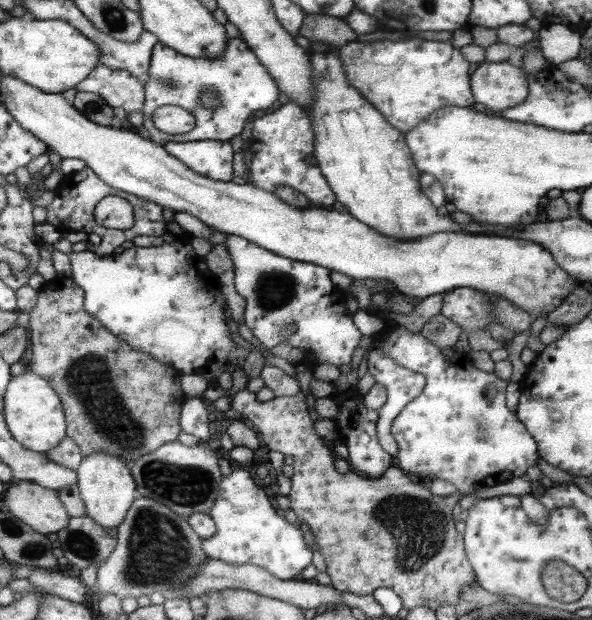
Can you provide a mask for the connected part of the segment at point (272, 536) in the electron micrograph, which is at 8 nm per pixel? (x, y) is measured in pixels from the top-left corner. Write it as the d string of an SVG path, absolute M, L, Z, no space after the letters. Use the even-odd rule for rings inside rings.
M233 466L233 472L223 476L221 494L217 498L217 506L211 510L211 516L219 530L213 538L203 540L203 550L213 560L259 566L281 582L295 580L313 560L313 550L307 542L303 542L301 530L297 530L295 524L285 522L283 516L275 514L267 494L253 482L249 472L239 466Z

